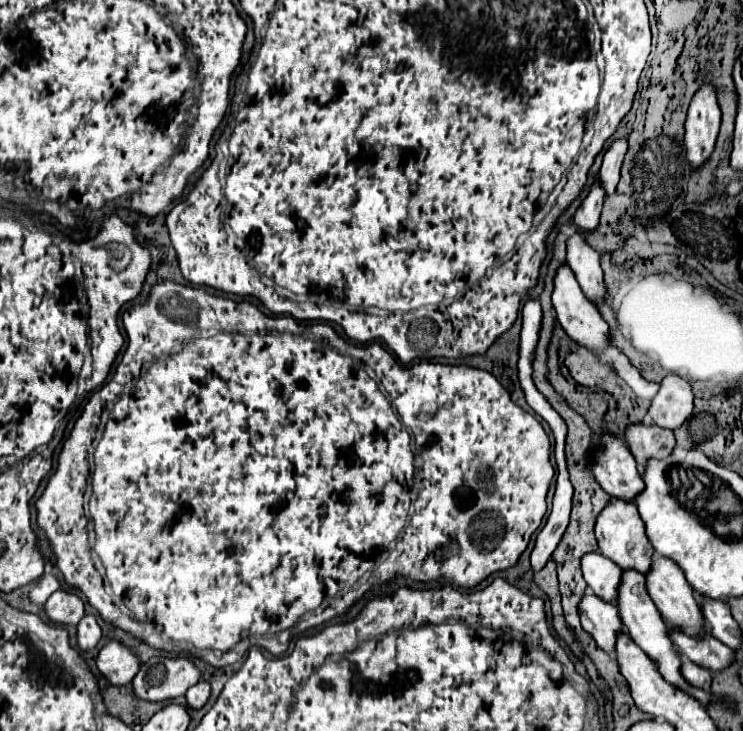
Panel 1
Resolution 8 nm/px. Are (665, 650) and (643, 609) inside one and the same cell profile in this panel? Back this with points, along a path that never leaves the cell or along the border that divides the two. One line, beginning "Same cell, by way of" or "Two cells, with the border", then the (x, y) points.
Same cell, by way of (639, 620)

